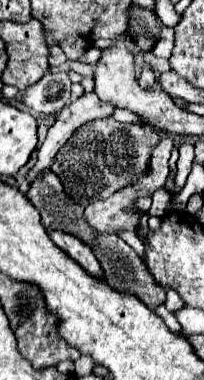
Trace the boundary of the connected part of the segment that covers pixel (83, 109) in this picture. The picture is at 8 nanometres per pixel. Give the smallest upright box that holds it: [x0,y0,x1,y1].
[27,92,115,182]

